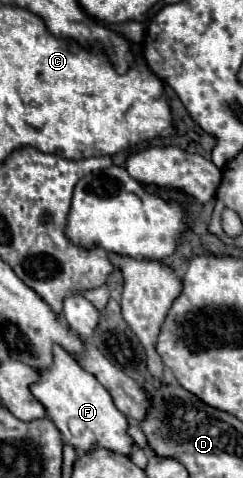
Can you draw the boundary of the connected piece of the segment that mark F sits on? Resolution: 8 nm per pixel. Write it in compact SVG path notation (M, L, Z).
M53 345L53 363L39 369L39 379L29 385L33 397L45 407L45 415L61 431L65 443L73 445L77 453L89 451L91 445L105 447L115 453L129 455L133 439L127 435L127 419L117 411L111 395L97 383L97 379L79 367L79 363L59 345Z

